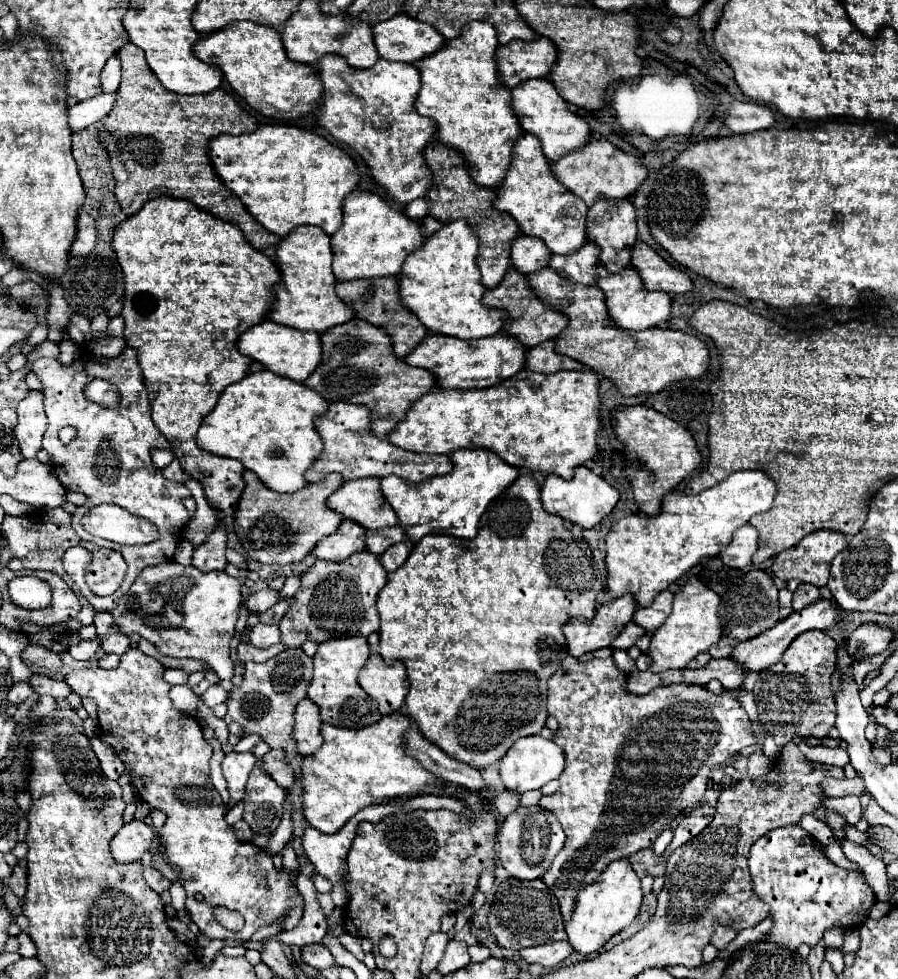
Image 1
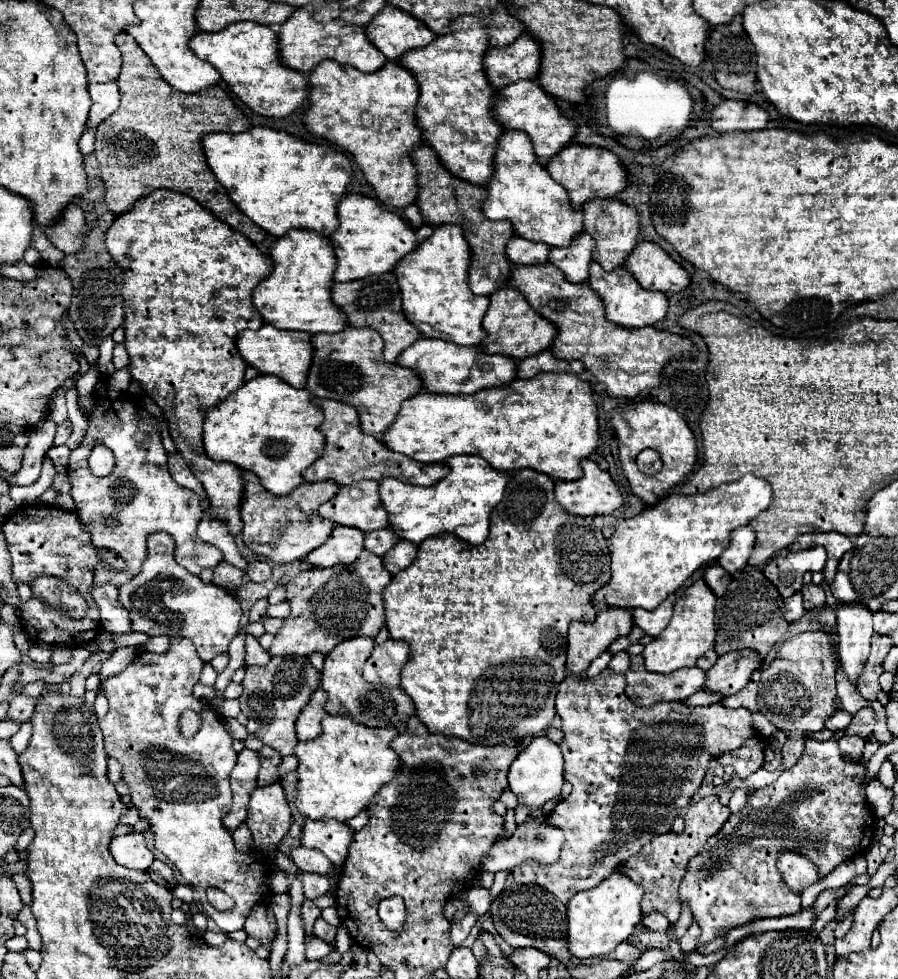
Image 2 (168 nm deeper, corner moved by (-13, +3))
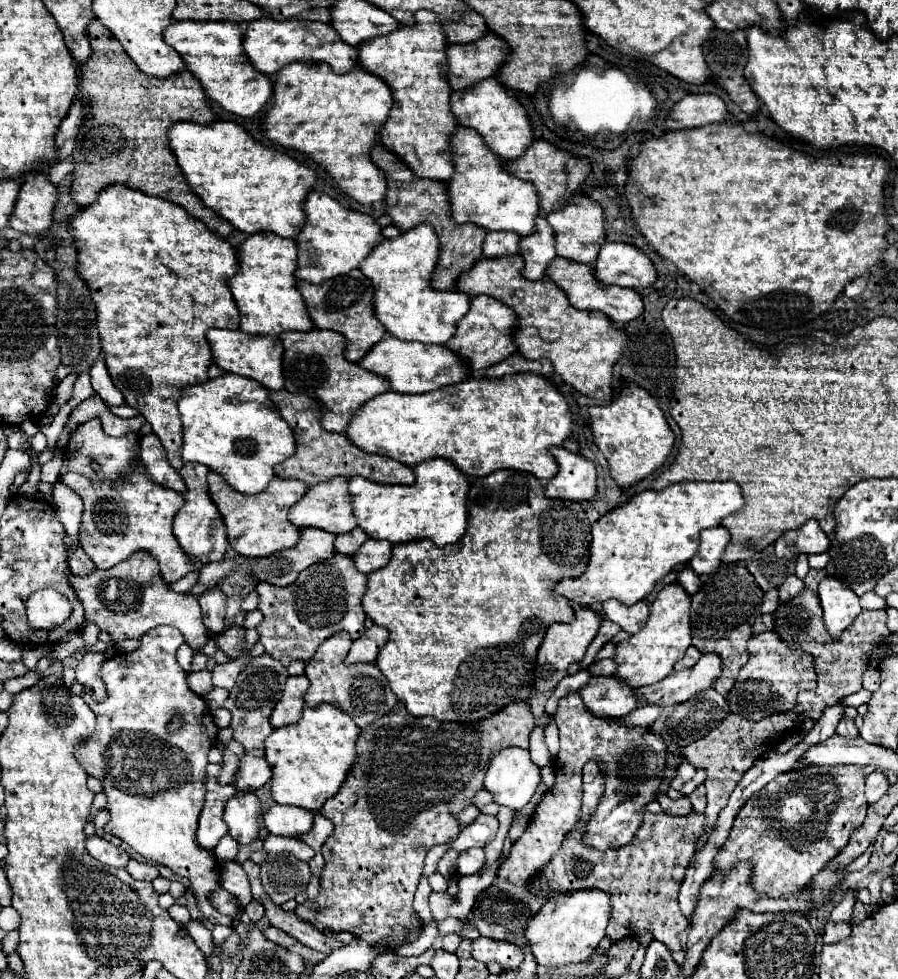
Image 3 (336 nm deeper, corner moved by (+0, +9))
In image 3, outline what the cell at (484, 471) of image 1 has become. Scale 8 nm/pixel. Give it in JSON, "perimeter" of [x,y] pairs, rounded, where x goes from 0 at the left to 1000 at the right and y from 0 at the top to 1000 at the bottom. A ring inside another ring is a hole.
{"perimeter":[[[480,468],[460,478],[462,492],[458,496],[420,496],[406,488],[389,488],[389,507],[398,537],[415,552],[431,552],[435,556],[458,552],[480,552],[493,560],[511,554],[520,541],[520,501],[522,490],[507,484],[502,472]]]}

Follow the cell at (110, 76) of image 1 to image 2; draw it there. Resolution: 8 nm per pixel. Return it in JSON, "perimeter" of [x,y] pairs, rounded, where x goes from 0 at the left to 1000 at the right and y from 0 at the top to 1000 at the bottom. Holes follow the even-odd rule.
{"perimeter":[[[129,84],[100,86],[100,100],[102,100],[102,110],[100,110],[98,129],[109,129],[125,114],[129,114],[134,106],[134,90]]]}

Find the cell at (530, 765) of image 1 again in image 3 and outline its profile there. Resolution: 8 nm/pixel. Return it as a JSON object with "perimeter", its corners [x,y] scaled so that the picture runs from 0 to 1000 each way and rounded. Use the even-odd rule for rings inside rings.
{"perimeter":[[[562,764],[545,780],[538,805],[549,811],[549,819],[571,827],[582,825],[602,799],[602,787],[589,774],[589,766]]]}

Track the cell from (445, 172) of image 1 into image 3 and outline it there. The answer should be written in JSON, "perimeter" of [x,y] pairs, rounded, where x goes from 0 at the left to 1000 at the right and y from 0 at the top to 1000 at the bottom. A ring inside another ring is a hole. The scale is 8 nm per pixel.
{"perimeter":[[[424,147],[415,149],[413,163],[429,178],[429,184],[431,184],[429,208],[431,208],[431,221],[435,223],[435,229],[442,231],[444,235],[458,235],[464,229],[478,229],[489,243],[489,266],[484,270],[484,278],[480,280],[478,292],[484,296],[504,296],[511,280],[516,276],[522,276],[536,264],[536,247],[542,237],[529,229],[513,231],[502,225],[498,192],[493,186],[464,182],[440,157],[435,157]]]}

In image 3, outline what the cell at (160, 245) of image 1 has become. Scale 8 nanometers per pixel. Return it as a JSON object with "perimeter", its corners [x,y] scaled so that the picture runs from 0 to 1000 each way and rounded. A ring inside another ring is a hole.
{"perimeter":[[[126,188],[126,190],[119,190],[112,194],[112,198],[108,200],[108,204],[95,212],[88,215],[88,219],[79,221],[77,223],[77,229],[79,229],[79,237],[81,237],[81,243],[84,243],[84,253],[86,253],[86,280],[90,286],[97,288],[99,296],[101,296],[101,306],[106,308],[106,319],[108,319],[108,337],[110,337],[110,345],[112,345],[112,358],[115,358],[115,368],[119,372],[119,378],[121,378],[121,384],[128,392],[128,396],[137,402],[139,411],[144,415],[150,415],[159,425],[161,429],[168,433],[170,441],[175,443],[175,447],[179,449],[184,462],[186,462],[186,470],[193,478],[197,478],[197,482],[202,484],[202,488],[206,490],[206,496],[208,496],[208,503],[206,503],[206,515],[204,519],[197,523],[195,527],[195,533],[193,533],[193,545],[199,554],[199,558],[204,560],[204,564],[219,572],[224,578],[228,576],[235,576],[235,574],[246,574],[251,570],[251,564],[253,564],[253,547],[251,547],[251,541],[248,541],[248,531],[244,529],[244,523],[239,521],[235,509],[231,509],[231,484],[233,480],[224,474],[213,474],[213,472],[202,472],[202,449],[204,449],[204,437],[202,437],[202,427],[199,427],[199,419],[197,419],[197,411],[199,411],[199,402],[202,402],[202,396],[204,394],[210,394],[210,392],[224,392],[231,388],[231,378],[237,370],[235,366],[235,358],[233,358],[233,349],[228,347],[228,339],[233,335],[253,335],[253,337],[264,337],[266,335],[266,319],[264,319],[264,313],[259,308],[259,302],[255,298],[255,292],[253,286],[257,282],[264,280],[266,276],[266,270],[264,270],[264,259],[259,255],[259,251],[248,245],[244,239],[235,239],[231,235],[231,231],[226,231],[226,227],[217,227],[217,223],[213,223],[206,215],[199,215],[199,210],[190,208],[190,206],[182,206],[179,202],[168,202],[168,200],[161,200],[159,196],[155,194],[146,194],[141,190],[135,190],[135,188]]]}

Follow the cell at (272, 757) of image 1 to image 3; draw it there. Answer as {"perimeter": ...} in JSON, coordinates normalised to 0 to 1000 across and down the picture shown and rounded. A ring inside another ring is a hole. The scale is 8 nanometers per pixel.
{"perimeter":[[[259,756],[255,760],[251,760],[244,801],[255,801],[257,795],[262,795],[262,787],[266,782],[266,774],[271,774],[271,764],[264,758],[259,758]]]}

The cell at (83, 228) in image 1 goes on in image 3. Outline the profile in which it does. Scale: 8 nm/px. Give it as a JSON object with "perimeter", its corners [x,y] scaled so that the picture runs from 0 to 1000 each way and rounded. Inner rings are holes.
{"perimeter":[[[50,176],[30,178],[12,219],[12,231],[28,239],[48,239],[57,231],[61,202],[63,192],[50,182]]]}

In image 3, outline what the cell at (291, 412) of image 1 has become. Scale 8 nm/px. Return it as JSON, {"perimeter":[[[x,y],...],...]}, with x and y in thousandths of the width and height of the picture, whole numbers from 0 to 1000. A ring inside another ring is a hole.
{"perimeter":[[[264,382],[206,394],[197,411],[204,433],[204,472],[222,472],[246,484],[262,503],[288,505],[295,501],[306,488],[304,476],[329,462],[324,437],[297,411],[297,402],[293,394]]]}

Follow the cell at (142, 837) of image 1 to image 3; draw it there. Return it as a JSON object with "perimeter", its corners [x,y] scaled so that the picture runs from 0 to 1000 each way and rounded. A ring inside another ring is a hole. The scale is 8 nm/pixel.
{"perimeter":[[[101,854],[101,856],[97,856],[95,864],[97,864],[97,870],[99,870],[106,878],[110,878],[110,880],[115,880],[115,883],[119,883],[119,885],[139,887],[141,880],[144,880],[144,874],[141,874],[141,870],[139,870],[137,866],[126,864],[124,860],[119,860],[119,858],[115,858],[115,856]]]}

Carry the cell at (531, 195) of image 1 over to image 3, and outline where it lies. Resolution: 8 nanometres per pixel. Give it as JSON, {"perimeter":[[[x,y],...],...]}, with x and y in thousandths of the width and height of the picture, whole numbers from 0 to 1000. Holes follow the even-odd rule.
{"perimeter":[[[509,129],[500,143],[500,155],[507,170],[507,178],[498,186],[498,200],[502,208],[502,223],[509,229],[531,229],[540,235],[567,235],[578,241],[591,239],[600,215],[600,200],[596,190],[565,178],[556,161],[538,149],[538,143],[529,133]]]}

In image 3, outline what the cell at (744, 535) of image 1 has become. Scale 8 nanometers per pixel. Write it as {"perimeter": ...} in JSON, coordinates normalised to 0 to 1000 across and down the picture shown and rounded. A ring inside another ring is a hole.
{"perimeter":[[[805,537],[790,539],[781,543],[781,556],[774,564],[774,568],[767,572],[767,580],[781,588],[781,586],[792,586],[801,576],[803,576],[803,564],[812,554],[812,545]]]}

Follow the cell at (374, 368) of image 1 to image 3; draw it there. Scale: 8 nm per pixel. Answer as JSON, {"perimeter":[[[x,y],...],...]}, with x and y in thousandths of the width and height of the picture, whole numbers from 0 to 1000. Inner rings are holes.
{"perimeter":[[[369,337],[320,339],[311,341],[315,351],[315,386],[317,398],[326,402],[342,402],[357,413],[360,437],[364,441],[382,441],[395,419],[409,409],[433,398],[433,390],[420,382],[404,378],[395,370],[382,366],[382,345]]]}

